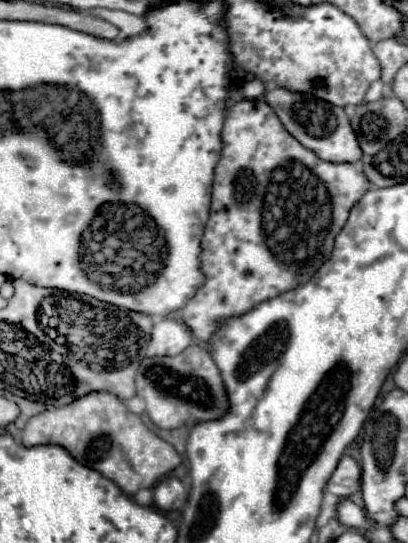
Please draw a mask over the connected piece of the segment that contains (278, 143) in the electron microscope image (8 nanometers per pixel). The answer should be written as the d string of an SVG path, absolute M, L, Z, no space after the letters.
M243 99L229 109L221 141L223 151L215 167L211 217L201 243L207 281L181 309L181 321L205 343L211 341L211 335L227 319L245 315L251 307L305 285L327 261L327 255L331 257L335 235L345 227L351 207L371 189L371 181L363 175L359 163L329 163L319 159L285 131L275 111L261 99Z

